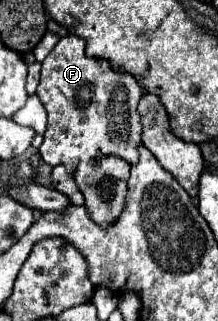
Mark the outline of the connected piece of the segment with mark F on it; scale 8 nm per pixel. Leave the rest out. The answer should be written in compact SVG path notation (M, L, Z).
M75 34L61 38L43 62L37 86L37 96L49 116L45 140L39 148L41 158L51 166L63 164L69 172L75 172L81 158L105 154L117 154L129 164L137 162L137 146L141 144L137 102L141 92L133 74L115 70L109 60L85 56L83 38Z

